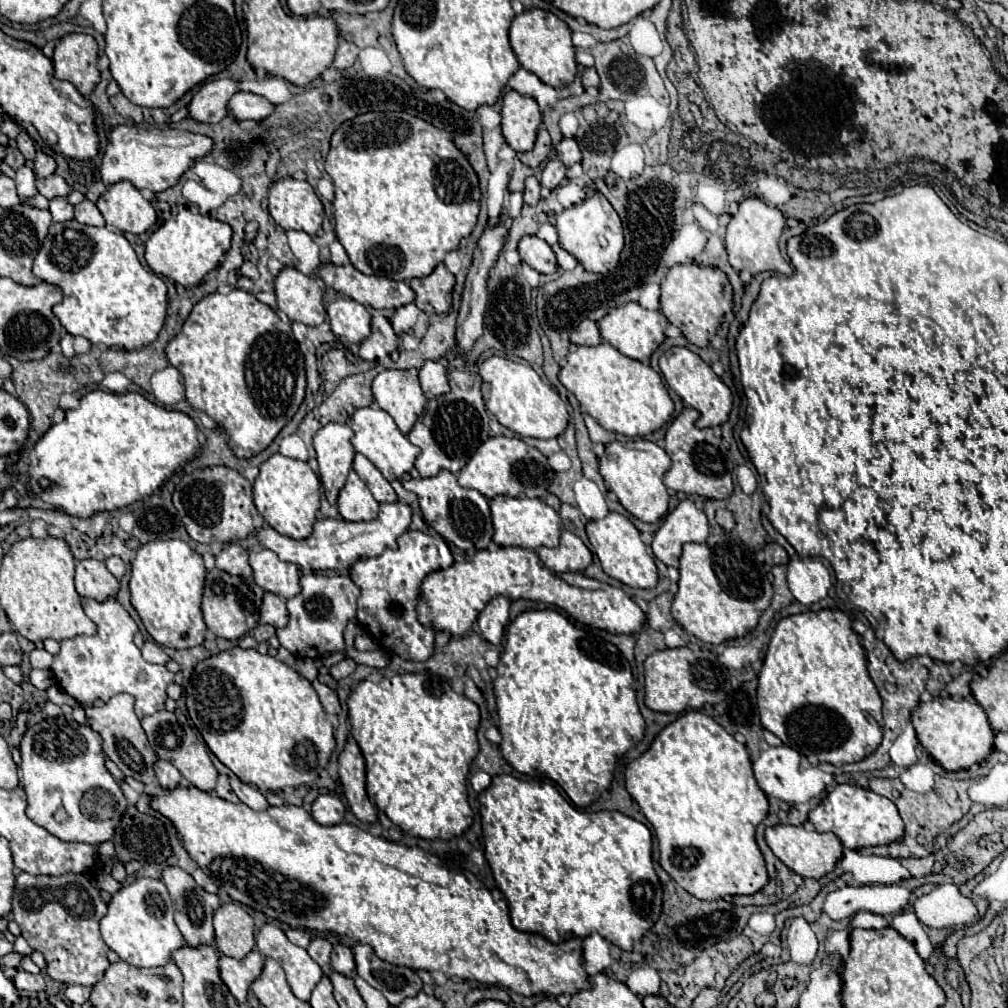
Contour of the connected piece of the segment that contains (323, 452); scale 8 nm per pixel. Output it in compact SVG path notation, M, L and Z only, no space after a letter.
M337 422L323 426L313 436L313 446L317 452L317 462L321 472L321 484L329 504L333 506L337 506L339 490L345 486L355 456L355 448L351 446L351 436L353 430L347 424L337 424Z

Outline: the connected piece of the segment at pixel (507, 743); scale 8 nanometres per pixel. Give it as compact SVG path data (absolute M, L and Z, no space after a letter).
M557 610L523 612L507 628L505 646L495 668L497 680L493 682L499 714L497 728L503 736L499 750L503 758L525 776L555 782L579 808L586 808L593 800L593 796L585 792L587 782L595 782L599 790L609 788L617 760L633 748L645 732L645 720L637 708L629 662L611 642L599 638L595 644L597 654L595 658L589 658L587 650L591 638Z

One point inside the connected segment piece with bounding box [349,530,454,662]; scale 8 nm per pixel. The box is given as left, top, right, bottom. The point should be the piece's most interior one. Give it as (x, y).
(390, 584)

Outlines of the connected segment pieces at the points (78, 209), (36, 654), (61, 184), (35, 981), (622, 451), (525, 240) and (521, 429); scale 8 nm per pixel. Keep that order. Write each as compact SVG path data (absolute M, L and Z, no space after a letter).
M87 198L75 206L75 220L79 220L81 224L87 224L87 226L105 226L105 220L99 212L99 208L89 202Z
M33 650L29 654L29 660L31 660L31 666L37 669L48 670L51 668L51 662L53 662L53 656L47 652L47 650Z
M53 174L49 178L39 178L35 184L37 184L39 194L43 194L47 200L53 200L57 196L69 196L71 192L67 182L59 174Z
M19 970L13 978L13 984L19 990L45 990L45 978L41 974L29 974L25 970Z
M645 438L613 440L605 446L605 454L599 458L601 476L611 492L617 494L621 506L641 522L657 522L667 514L669 494L663 484L663 474L669 470L671 460L663 448Z
M523 236L519 242L519 254L525 264L541 274L553 274L559 268L553 248L537 236Z
M491 356L479 366L479 374L483 378L483 400L487 410L509 430L519 436L531 438L557 438L567 428L567 406L559 398L557 390L539 378L539 374L521 362L513 362L509 358Z

